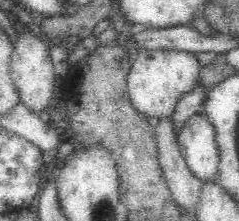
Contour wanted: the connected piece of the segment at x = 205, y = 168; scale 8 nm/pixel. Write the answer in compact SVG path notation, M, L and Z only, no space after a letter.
M204 113L191 115L178 132L178 145L189 170L202 183L218 174L215 131Z

